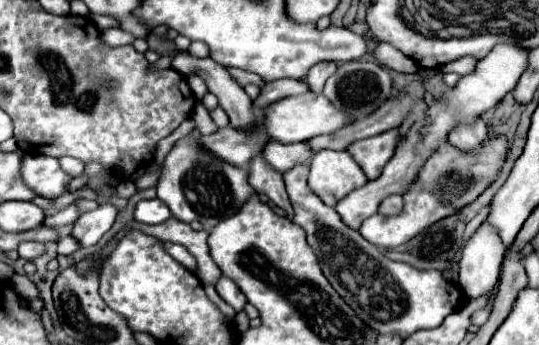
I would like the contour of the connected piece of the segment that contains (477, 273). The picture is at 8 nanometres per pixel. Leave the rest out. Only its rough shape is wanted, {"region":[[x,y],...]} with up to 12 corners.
{"region":[[482,223],[462,249],[460,287],[468,297],[494,289],[506,245]]}

